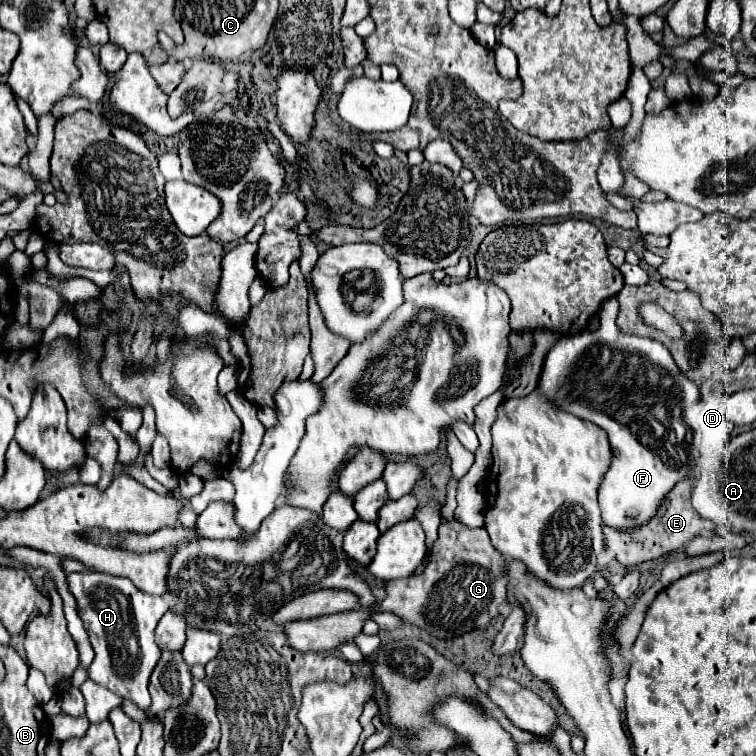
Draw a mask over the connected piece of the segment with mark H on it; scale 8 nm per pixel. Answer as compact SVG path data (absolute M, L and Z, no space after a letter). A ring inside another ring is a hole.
M100 572L68 574L68 590L76 598L78 614L96 652L96 658L88 668L88 678L114 694L132 700L146 712L150 704L148 678L160 658L160 648L154 642L154 628L168 610L166 600L140 592L128 578Z

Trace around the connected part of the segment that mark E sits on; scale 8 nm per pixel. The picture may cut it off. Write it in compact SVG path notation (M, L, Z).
M686 476L684 480L680 480L672 488L672 492L668 492L668 496L662 500L656 516L652 516L652 520L648 520L648 524L642 524L640 528L616 530L616 528L610 528L610 526L602 524L606 548L616 554L616 560L622 566L634 566L634 564L640 564L640 562L646 562L646 560L660 558L660 556L664 556L672 550L678 550L678 548L686 546L692 538L700 536L700 534L710 534L714 530L714 524L710 520L700 518L698 512L690 504L692 484L694 484L692 476Z

